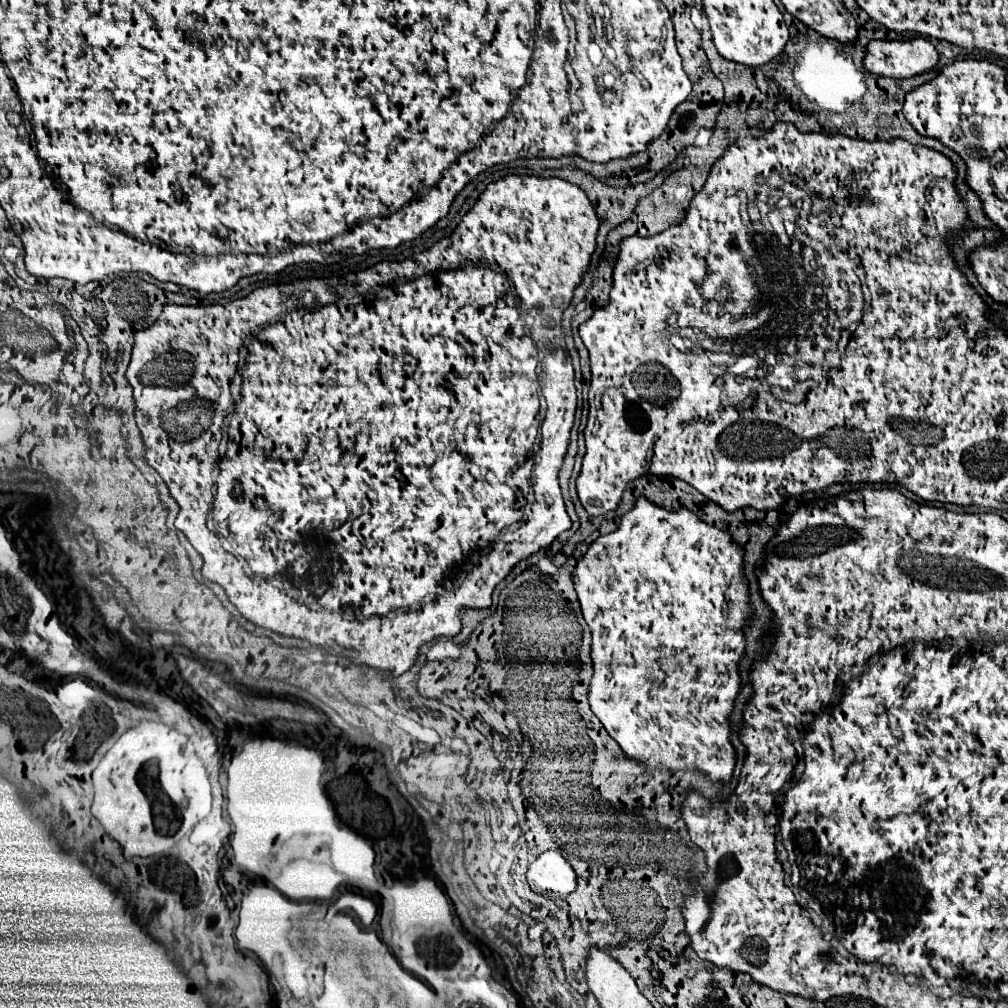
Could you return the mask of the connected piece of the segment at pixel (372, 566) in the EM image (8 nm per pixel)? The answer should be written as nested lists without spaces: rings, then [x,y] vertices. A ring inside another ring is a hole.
[[[505,175],[505,177],[501,177],[499,181],[487,185],[487,193],[481,195],[481,199],[475,203],[475,207],[461,219],[461,223],[459,223],[457,229],[455,229],[455,235],[449,235],[449,237],[437,241],[437,243],[431,245],[427,251],[421,251],[421,253],[417,253],[417,255],[413,255],[413,257],[409,257],[409,259],[405,259],[405,261],[391,261],[391,259],[385,259],[383,255],[379,255],[379,261],[375,263],[375,255],[363,253],[363,255],[349,255],[349,257],[345,257],[345,259],[341,259],[339,263],[333,263],[333,265],[323,265],[321,269],[327,267],[327,275],[339,275],[339,289],[343,289],[343,287],[355,289],[355,293],[347,293],[347,297],[343,297],[343,301],[335,301],[335,305],[319,305],[319,309],[295,309],[295,313],[287,313],[287,317],[279,317],[279,305],[283,305],[283,289],[271,289],[271,273],[261,273],[261,275],[255,275],[255,277],[243,277],[243,281],[239,281],[239,299],[233,299],[233,301],[229,301],[225,305],[209,305],[209,307],[165,305],[165,309],[163,309],[161,317],[155,321],[155,325],[151,325],[149,329],[143,329],[143,331],[139,331],[139,333],[135,335],[133,355],[131,355],[131,363],[129,363],[129,369],[127,369],[127,381],[129,381],[131,387],[133,387],[133,397],[135,397],[135,405],[137,405],[137,411],[135,411],[137,427],[139,427],[139,431],[141,431],[141,435],[143,435],[145,445],[147,445],[147,455],[145,455],[145,457],[147,457],[147,463],[149,463],[151,467],[155,467],[157,473],[163,477],[163,481],[167,483],[171,495],[177,499],[177,503],[179,503],[179,507],[181,507],[181,513],[179,513],[179,517],[177,517],[177,521],[175,521],[175,527],[177,527],[179,531],[183,531],[185,537],[191,541],[191,545],[201,553],[201,557],[203,557],[203,561],[205,561],[205,563],[203,563],[203,577],[209,579],[209,581],[219,583],[219,585],[225,589],[225,593],[229,595],[229,599],[233,601],[233,605],[235,605],[249,621],[253,621],[253,623],[259,625],[259,627],[265,627],[265,629],[271,629],[271,631],[279,631],[279,633],[283,633],[285,637],[291,637],[291,639],[283,641],[281,647],[297,647],[297,649],[301,649],[311,661],[315,661],[315,663],[327,663],[327,669],[329,669],[329,675],[331,675],[331,683],[333,683],[335,689],[337,689],[337,685],[335,685],[335,677],[333,677],[333,675],[335,675],[335,671],[337,671],[338,667],[335,662],[324,662],[324,647],[327,651],[347,653],[347,657],[349,657],[351,661],[355,661],[355,663],[371,665],[371,667],[375,667],[375,669],[393,671],[395,675],[401,675],[401,673],[405,673],[405,671],[415,663],[415,659],[417,659],[417,649],[419,649],[421,643],[431,641],[433,637],[441,637],[441,635],[445,635],[445,637],[455,637],[455,635],[461,631],[459,611],[461,611],[463,607],[479,607],[479,605],[481,605],[479,609],[489,607],[489,605],[491,605],[491,593],[493,593],[495,585],[513,569],[513,565],[515,565],[517,561],[527,559],[531,553],[535,553],[535,551],[539,551],[539,549],[543,549],[543,547],[549,547],[549,545],[559,537],[559,533],[563,533],[563,531],[567,531],[567,529],[571,527],[571,519],[569,519],[569,515],[567,515],[567,511],[565,511],[565,503],[563,503],[563,497],[561,497],[557,473],[559,473],[559,467],[561,467],[563,457],[565,457],[565,453],[567,453],[569,431],[571,431],[573,427],[573,415],[575,415],[575,407],[577,407],[577,395],[575,395],[575,385],[573,385],[573,365],[571,365],[571,357],[567,355],[563,343],[559,341],[559,333],[561,333],[561,313],[563,313],[563,307],[567,309],[567,305],[569,305],[569,301],[571,301],[571,297],[573,297],[573,289],[575,289],[575,285],[579,285],[581,273],[587,271],[591,253],[595,251],[597,227],[599,227],[599,219],[597,219],[597,215],[595,215],[595,211],[593,211],[593,205],[591,205],[591,201],[587,199],[587,195],[585,195],[579,187],[575,187],[575,185],[571,185],[571,183],[563,181],[563,179],[557,179],[557,177],[545,179],[545,177]],[[511,285],[515,287],[515,293],[517,293],[519,301],[521,301],[521,307],[523,307],[527,313],[529,313],[531,309],[537,309],[537,313],[541,315],[541,317],[533,317],[535,321],[533,321],[533,325],[529,327],[531,333],[541,333],[541,335],[537,337],[537,347],[539,347],[541,353],[543,353],[539,383],[541,383],[541,393],[543,393],[543,397],[545,397],[545,401],[547,401],[547,411],[545,411],[545,417],[542,423],[540,423],[540,426],[539,385],[537,385],[537,371],[535,371],[535,369],[537,369],[535,347],[533,347],[533,341],[527,337],[527,329],[525,329],[525,325],[523,325],[523,321],[521,321],[521,317],[519,317],[517,301],[515,301],[515,295],[513,295]],[[260,325],[261,331],[259,331],[259,333],[253,337],[253,341],[247,345],[247,347],[249,347],[247,359],[245,359],[247,365],[241,369],[241,373],[243,373],[243,397],[241,397],[241,401],[235,405],[233,395],[231,395],[233,369],[237,369],[239,351],[241,351],[241,347],[245,345],[245,339],[255,333],[255,326]],[[251,375],[253,375],[253,377],[259,375],[259,381],[251,381],[251,379],[249,379]],[[229,415],[231,415],[231,421],[229,421],[229,447],[227,447],[225,459],[224,457],[220,457],[219,462],[219,451],[217,451],[217,449],[219,449],[219,441],[221,441],[221,425],[223,425],[223,421],[225,421]],[[209,519],[215,521],[218,534],[213,535],[213,533],[207,529],[207,521],[209,521]],[[514,524],[519,527],[508,530],[508,527]],[[485,548],[488,550],[487,554],[481,555],[480,552]],[[235,555],[245,561],[245,571],[247,571],[249,575],[259,575],[259,577],[267,577],[267,579],[269,579],[269,585],[255,585],[255,589],[245,589],[251,601],[249,601],[249,599],[247,599],[247,601],[235,601]],[[453,571],[461,571],[463,577],[457,581],[457,585],[451,587],[449,583],[453,583]],[[433,587],[451,587],[451,589],[447,589],[445,593],[441,593],[441,595],[437,595],[437,597],[433,599]]]

